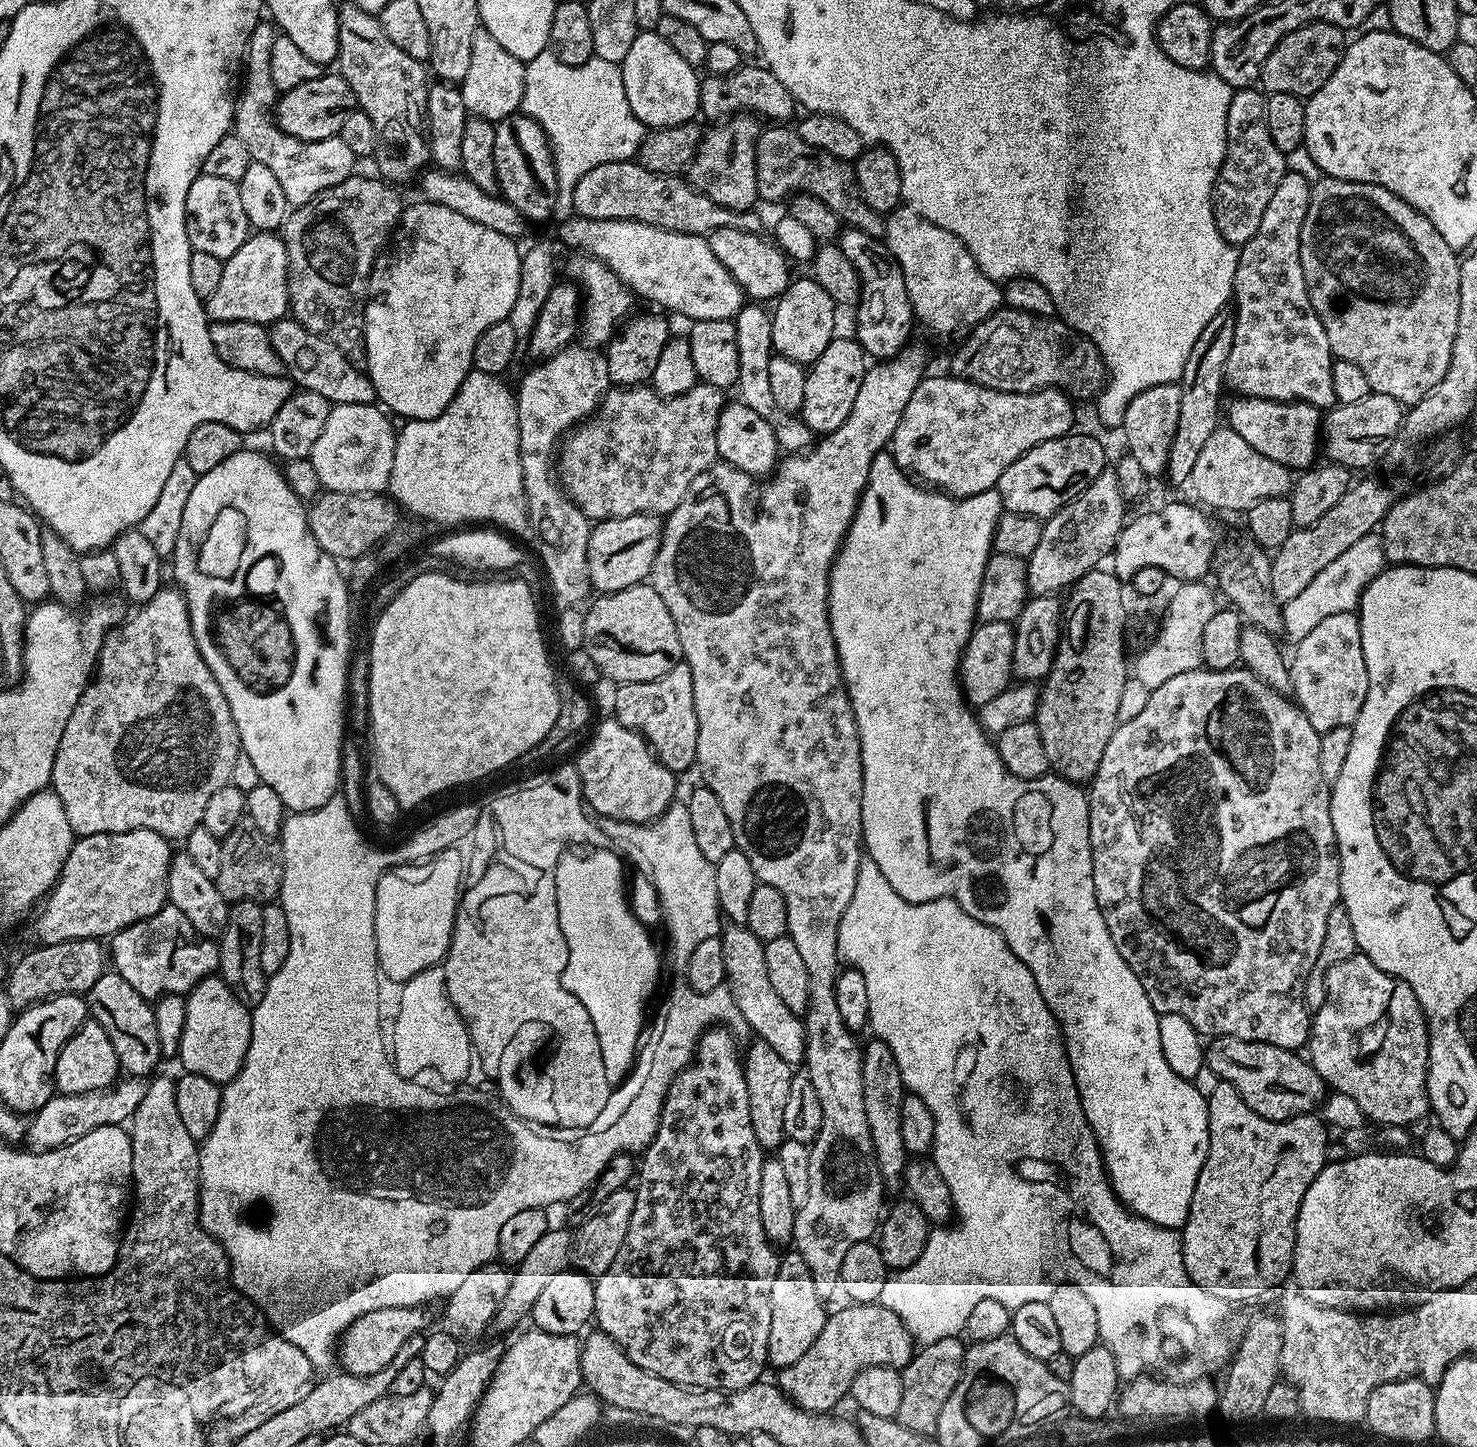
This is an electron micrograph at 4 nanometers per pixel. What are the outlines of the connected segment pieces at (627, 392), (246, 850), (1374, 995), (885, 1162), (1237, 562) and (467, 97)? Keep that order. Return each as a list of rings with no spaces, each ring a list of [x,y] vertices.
[[[696,383],[693,388],[686,390],[686,394],[681,396],[660,396],[655,388],[651,386],[637,386],[634,388],[621,388],[619,386],[609,387],[604,393],[604,399],[600,402],[600,407],[586,420],[580,421],[571,432],[563,437],[558,448],[558,480],[565,492],[568,493],[572,503],[579,506],[582,514],[588,516],[589,521],[599,522],[602,520],[613,520],[614,518],[630,518],[630,514],[646,514],[667,517],[682,502],[682,498],[688,492],[688,487],[714,463],[717,463],[716,454],[716,431],[718,430],[718,414],[722,414],[726,403],[725,389],[709,384]]]
[[[245,823],[222,840],[222,867],[218,870],[216,885],[229,905],[243,900],[253,900],[255,904],[265,905],[275,901],[280,894],[282,874],[284,873],[284,853],[275,839],[254,825]]]
[[[1363,954],[1346,958],[1346,962],[1338,962],[1338,966],[1332,966],[1326,974],[1326,1002],[1322,1002],[1322,1006],[1315,1009],[1314,1015],[1311,1017],[1306,1056],[1312,1061],[1314,1070],[1318,1070],[1325,1085],[1342,1094],[1350,1094],[1350,1098],[1354,1098],[1354,1102],[1358,1102],[1358,1106],[1362,1106],[1364,1115],[1369,1121],[1377,1120],[1380,1126],[1409,1126],[1408,1124],[1422,1119],[1424,1115],[1426,1117],[1429,1115],[1428,1091],[1426,1090],[1428,1022],[1424,1019],[1424,1011],[1420,1009],[1418,998],[1414,998],[1414,990],[1410,990],[1406,981],[1386,974],[1386,970],[1378,970],[1378,966],[1374,966],[1374,962],[1370,962],[1370,958],[1366,958]]]
[[[872,1038],[862,1048],[862,1098],[866,1102],[866,1122],[870,1125],[870,1136],[874,1138],[874,1154],[878,1162],[878,1170],[884,1179],[885,1189],[900,1188],[904,1183],[904,1168],[909,1162],[908,1151],[902,1142],[902,1102],[906,1089],[902,1082],[902,1070],[898,1070],[898,1062],[886,1042]]]
[[[1243,538],[1228,549],[1223,549],[1214,568],[1215,587],[1219,595],[1225,596],[1227,603],[1240,613],[1247,623],[1266,630],[1266,634],[1279,637],[1284,631],[1284,609],[1274,598],[1272,585],[1272,556],[1262,545],[1250,538]]]
[[[483,26],[476,28],[470,50],[470,67],[466,78],[458,85],[466,110],[473,116],[493,122],[517,115],[524,93],[524,66],[525,61],[514,58],[514,54],[502,47],[498,38],[491,36]]]

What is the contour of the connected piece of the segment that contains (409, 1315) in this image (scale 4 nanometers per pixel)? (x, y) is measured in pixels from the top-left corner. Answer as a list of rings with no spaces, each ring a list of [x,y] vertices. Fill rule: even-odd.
[[[386,1306],[382,1310],[370,1310],[362,1314],[362,1318],[355,1320],[338,1341],[339,1367],[350,1374],[375,1374],[378,1370],[386,1370],[398,1350],[402,1350],[402,1345],[412,1336],[421,1335],[429,1327],[424,1311],[420,1306]]]

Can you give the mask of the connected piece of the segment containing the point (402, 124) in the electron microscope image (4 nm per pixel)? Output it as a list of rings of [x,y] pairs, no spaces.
[[[348,2],[345,8],[343,5],[337,11],[337,16],[338,54],[335,63],[340,64],[338,75],[350,82],[359,111],[365,112],[374,126],[372,156],[381,172],[377,173],[388,182],[419,177],[430,160],[424,119],[430,76],[425,65],[410,58],[410,54],[405,54],[390,42],[390,38],[386,38],[379,15]]]

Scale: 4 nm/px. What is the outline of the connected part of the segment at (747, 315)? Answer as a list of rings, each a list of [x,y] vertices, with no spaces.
[[[750,302],[740,309],[735,319],[735,330],[738,345],[738,384],[737,397],[757,412],[770,428],[774,430],[777,447],[788,454],[798,454],[807,451],[815,441],[813,433],[804,420],[795,413],[779,409],[771,393],[769,358],[774,354],[772,350],[772,320],[769,311],[763,305]]]

